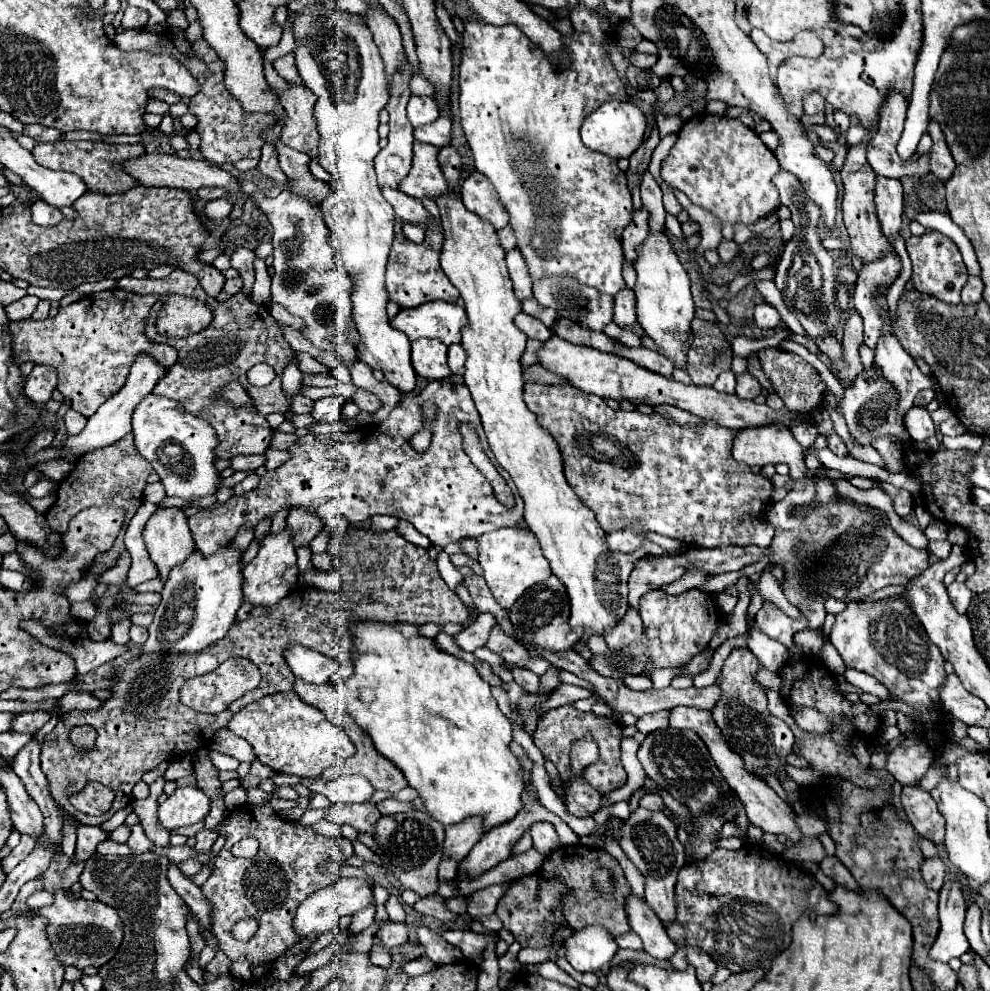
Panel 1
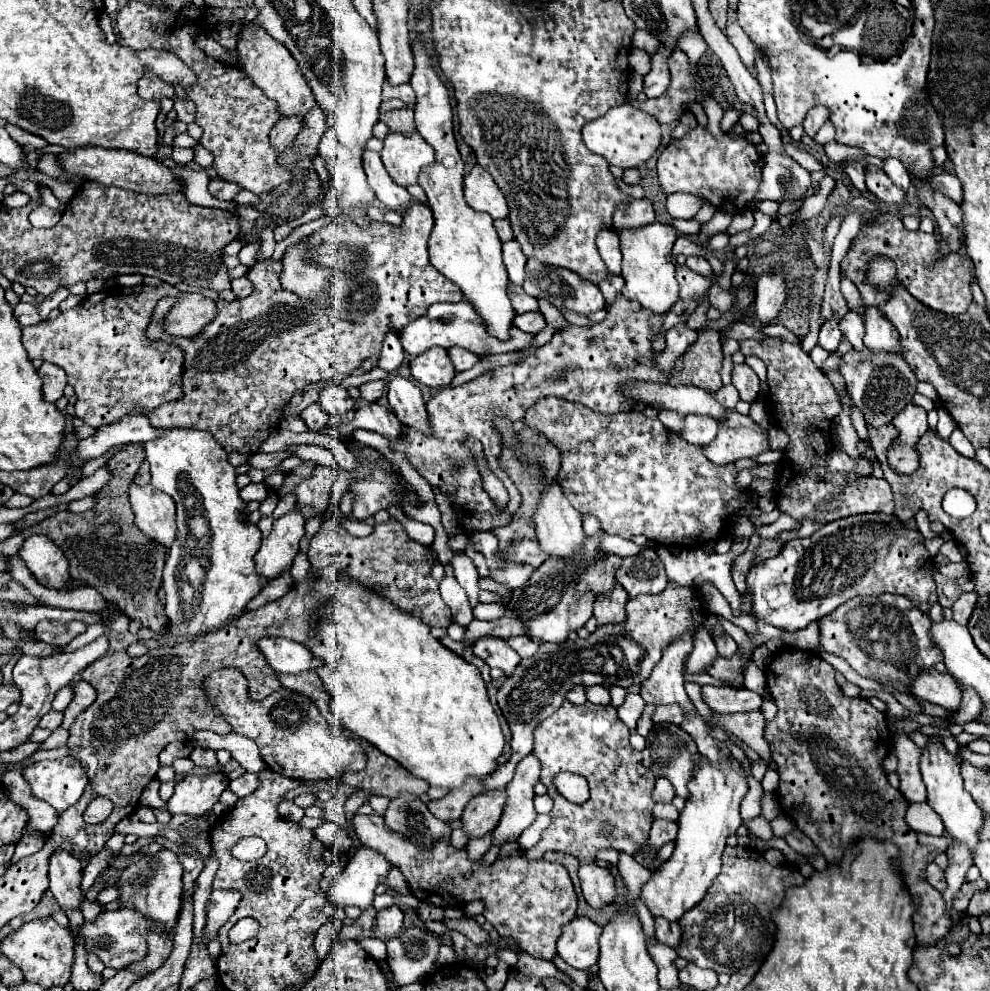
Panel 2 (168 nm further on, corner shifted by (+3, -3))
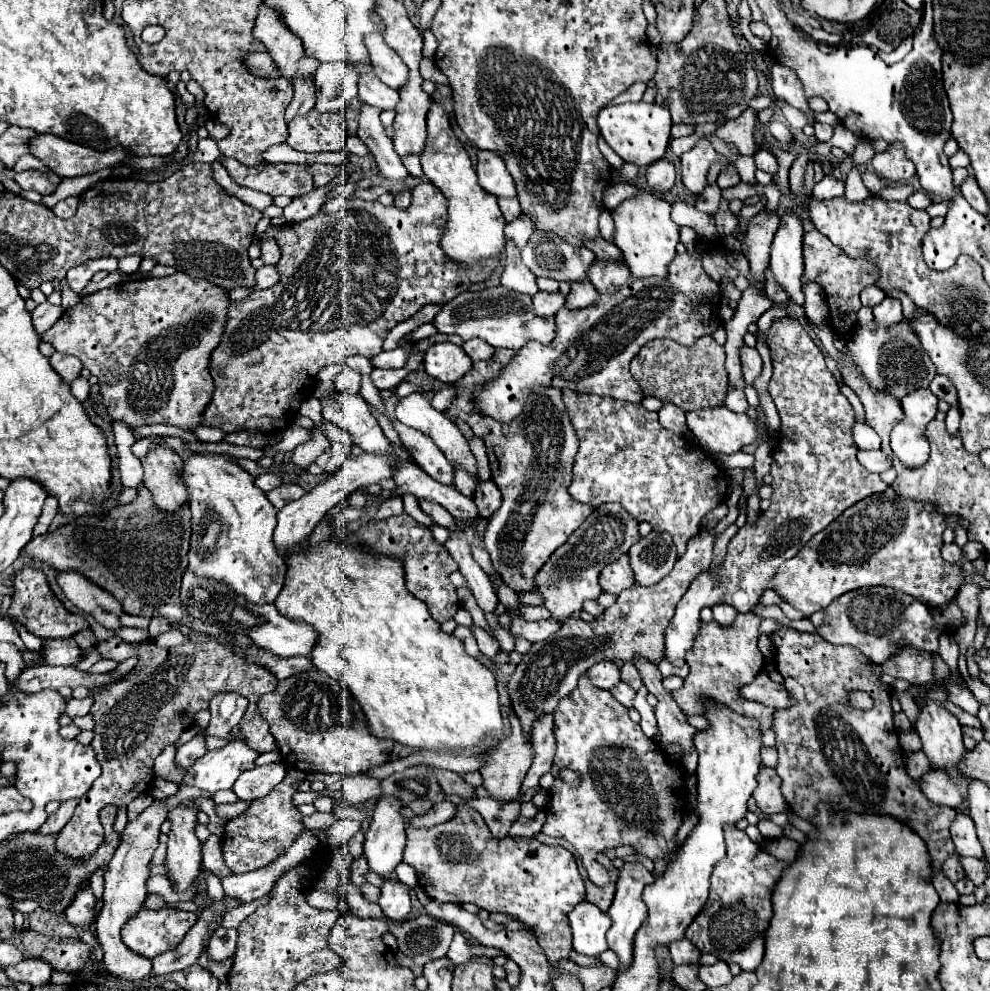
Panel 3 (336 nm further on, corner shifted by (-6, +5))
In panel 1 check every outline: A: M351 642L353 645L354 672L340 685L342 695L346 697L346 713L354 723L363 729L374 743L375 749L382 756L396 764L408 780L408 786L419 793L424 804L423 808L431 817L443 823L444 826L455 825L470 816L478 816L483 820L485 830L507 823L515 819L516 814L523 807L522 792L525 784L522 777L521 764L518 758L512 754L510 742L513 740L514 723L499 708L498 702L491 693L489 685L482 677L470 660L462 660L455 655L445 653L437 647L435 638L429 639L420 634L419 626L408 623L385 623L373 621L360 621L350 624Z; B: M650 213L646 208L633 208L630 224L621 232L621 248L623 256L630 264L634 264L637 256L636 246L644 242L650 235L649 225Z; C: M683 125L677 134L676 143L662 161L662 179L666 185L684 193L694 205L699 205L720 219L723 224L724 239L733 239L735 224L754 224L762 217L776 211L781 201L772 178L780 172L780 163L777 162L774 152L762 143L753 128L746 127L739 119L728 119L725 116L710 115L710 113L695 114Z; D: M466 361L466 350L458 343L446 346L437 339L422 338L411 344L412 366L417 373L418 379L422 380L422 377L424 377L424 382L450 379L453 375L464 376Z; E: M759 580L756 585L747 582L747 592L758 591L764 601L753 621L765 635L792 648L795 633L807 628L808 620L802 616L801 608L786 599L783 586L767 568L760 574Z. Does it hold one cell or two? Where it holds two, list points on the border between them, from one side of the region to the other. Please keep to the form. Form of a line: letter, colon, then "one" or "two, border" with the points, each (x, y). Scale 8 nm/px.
A: one
B: one
C: one
D: two, border (448, 346), (446, 361), (454, 374)
E: two, border (764, 601), (772, 602), (785, 614), (793, 617), (801, 616)

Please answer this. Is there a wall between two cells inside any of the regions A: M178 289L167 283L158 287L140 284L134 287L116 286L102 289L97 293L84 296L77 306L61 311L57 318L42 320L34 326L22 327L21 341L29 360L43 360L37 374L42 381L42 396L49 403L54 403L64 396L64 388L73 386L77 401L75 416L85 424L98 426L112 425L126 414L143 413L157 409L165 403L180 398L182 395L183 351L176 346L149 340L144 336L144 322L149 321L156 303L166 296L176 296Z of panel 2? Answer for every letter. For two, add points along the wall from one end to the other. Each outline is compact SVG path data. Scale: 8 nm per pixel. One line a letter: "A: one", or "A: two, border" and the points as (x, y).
A: two, border (43, 361), (49, 361), (58, 365), (64, 371), (67, 384)

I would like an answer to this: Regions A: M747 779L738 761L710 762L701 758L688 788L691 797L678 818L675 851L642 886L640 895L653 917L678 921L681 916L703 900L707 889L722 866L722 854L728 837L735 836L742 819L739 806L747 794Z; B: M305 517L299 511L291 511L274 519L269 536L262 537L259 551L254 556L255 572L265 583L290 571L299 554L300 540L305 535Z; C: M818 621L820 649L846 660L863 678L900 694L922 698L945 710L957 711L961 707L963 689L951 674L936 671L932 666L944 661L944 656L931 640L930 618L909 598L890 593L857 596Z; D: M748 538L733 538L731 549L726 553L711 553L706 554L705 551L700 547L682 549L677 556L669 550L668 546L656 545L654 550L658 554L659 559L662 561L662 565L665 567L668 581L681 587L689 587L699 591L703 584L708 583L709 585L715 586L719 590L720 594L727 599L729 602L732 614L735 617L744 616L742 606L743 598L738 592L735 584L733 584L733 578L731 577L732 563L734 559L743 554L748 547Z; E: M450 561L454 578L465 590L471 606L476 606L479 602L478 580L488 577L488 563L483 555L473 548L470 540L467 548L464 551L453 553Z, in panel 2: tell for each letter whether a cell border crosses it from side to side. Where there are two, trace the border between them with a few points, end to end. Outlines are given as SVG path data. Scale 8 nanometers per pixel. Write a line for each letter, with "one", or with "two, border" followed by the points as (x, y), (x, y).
A: one
B: one
C: two, border (932, 667), (924, 669), (913, 680), (909, 686), (911, 694)
D: one
E: two, border (464, 551), (476, 567), (479, 578)

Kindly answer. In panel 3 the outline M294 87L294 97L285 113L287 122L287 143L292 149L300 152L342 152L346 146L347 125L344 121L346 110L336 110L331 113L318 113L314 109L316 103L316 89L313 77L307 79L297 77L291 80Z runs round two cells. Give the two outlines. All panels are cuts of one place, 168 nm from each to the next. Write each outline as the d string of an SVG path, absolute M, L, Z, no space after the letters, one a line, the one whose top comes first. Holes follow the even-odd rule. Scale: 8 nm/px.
M297 77L296 80L291 80L291 84L294 87L294 97L285 113L287 123L292 118L310 113L316 103L316 89L313 77L307 79Z
M311 109L310 113L292 118L287 123L287 143L292 149L300 152L342 152L346 146L347 125L344 121L346 110L336 110L331 113L318 113L318 110Z

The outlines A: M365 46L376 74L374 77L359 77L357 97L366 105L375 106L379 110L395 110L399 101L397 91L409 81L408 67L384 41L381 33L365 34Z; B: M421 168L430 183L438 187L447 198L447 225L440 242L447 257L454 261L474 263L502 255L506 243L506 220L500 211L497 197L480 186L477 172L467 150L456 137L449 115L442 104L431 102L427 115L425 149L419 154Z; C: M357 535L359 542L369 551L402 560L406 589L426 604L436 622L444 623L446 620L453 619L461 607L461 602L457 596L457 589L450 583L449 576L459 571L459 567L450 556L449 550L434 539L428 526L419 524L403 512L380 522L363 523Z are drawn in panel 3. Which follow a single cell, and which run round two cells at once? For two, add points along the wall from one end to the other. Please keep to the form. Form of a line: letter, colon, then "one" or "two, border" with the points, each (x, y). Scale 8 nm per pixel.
A: two, border (376, 74), (387, 85), (397, 90)
B: one
C: one

